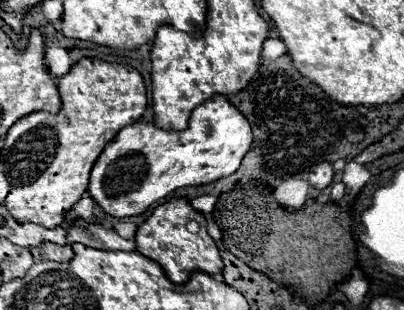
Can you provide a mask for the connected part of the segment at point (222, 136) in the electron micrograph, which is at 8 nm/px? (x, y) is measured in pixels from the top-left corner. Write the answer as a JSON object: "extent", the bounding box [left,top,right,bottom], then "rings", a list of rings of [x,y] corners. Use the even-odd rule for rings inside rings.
{"extent":[88,95,254,215],"rings":[[[216,95],[192,111],[188,127],[182,131],[160,129],[152,121],[136,121],[120,129],[94,163],[88,193],[108,215],[140,215],[178,187],[202,185],[232,175],[250,151],[252,141],[254,135],[246,115],[226,95]]]}

